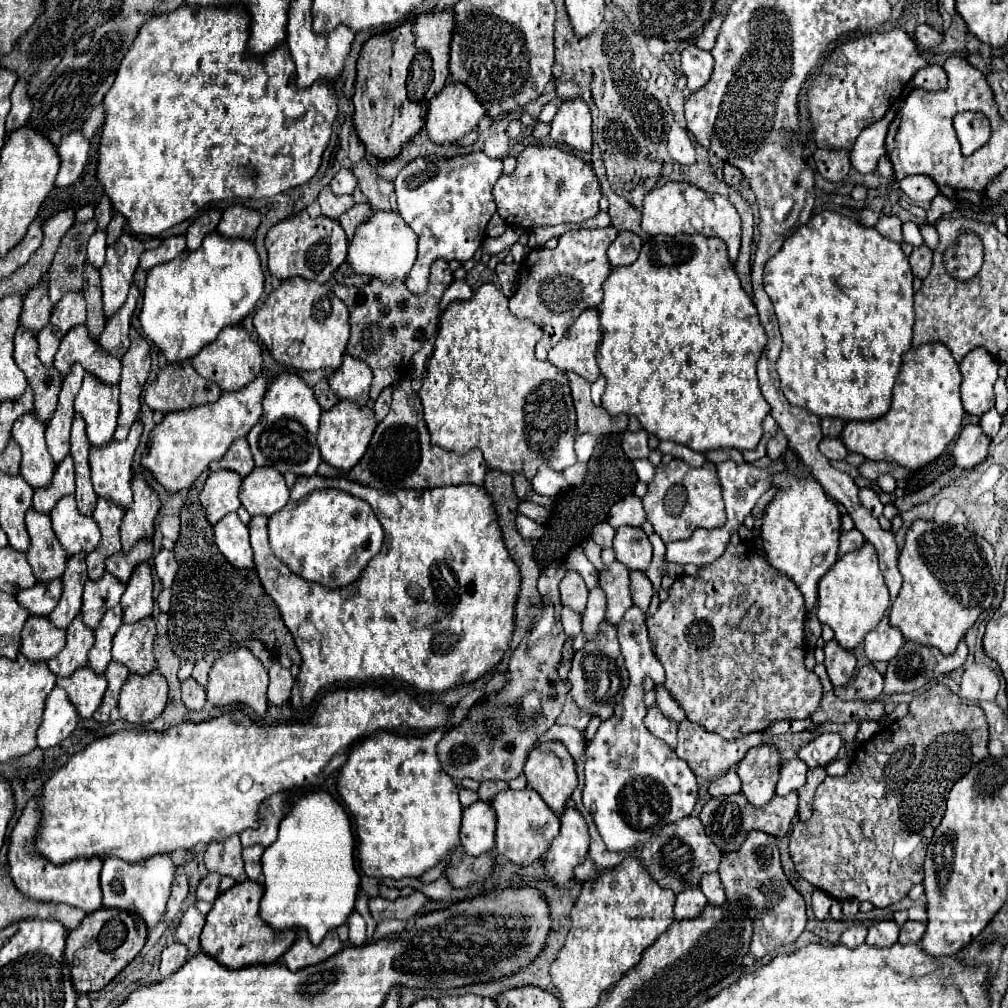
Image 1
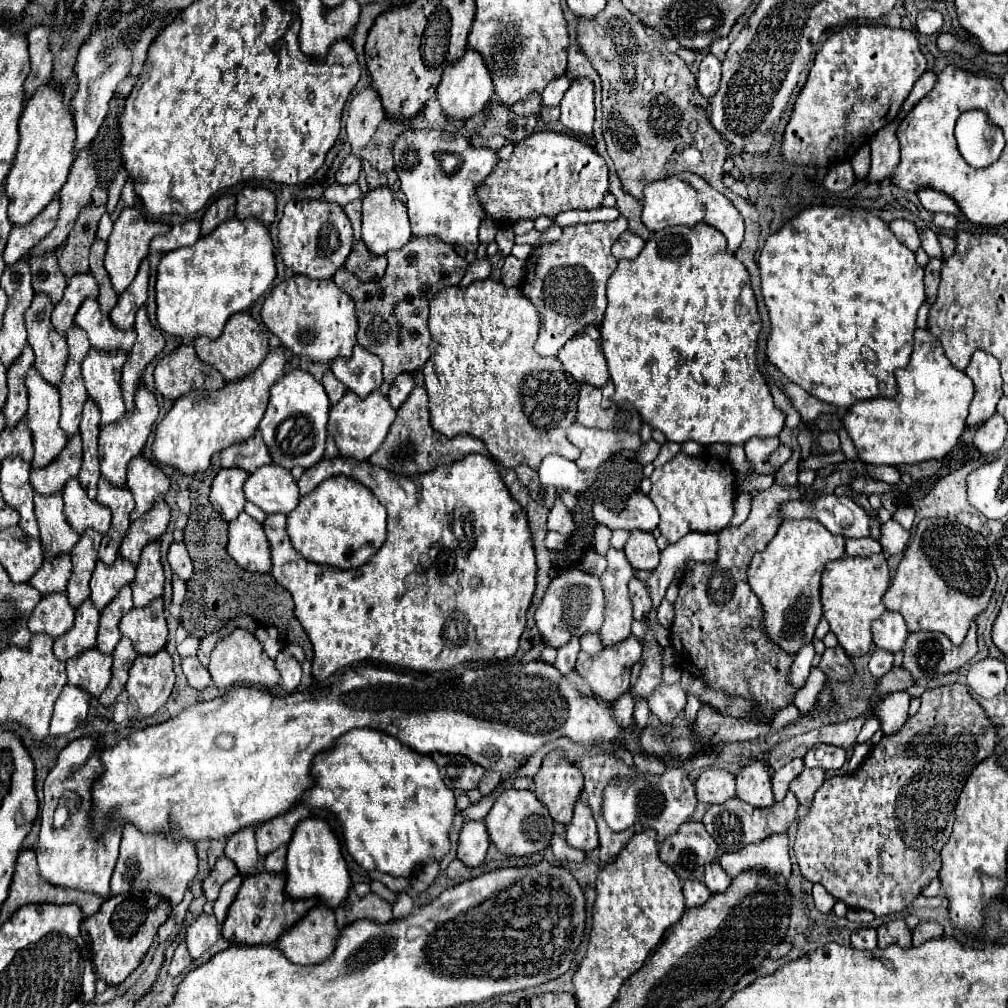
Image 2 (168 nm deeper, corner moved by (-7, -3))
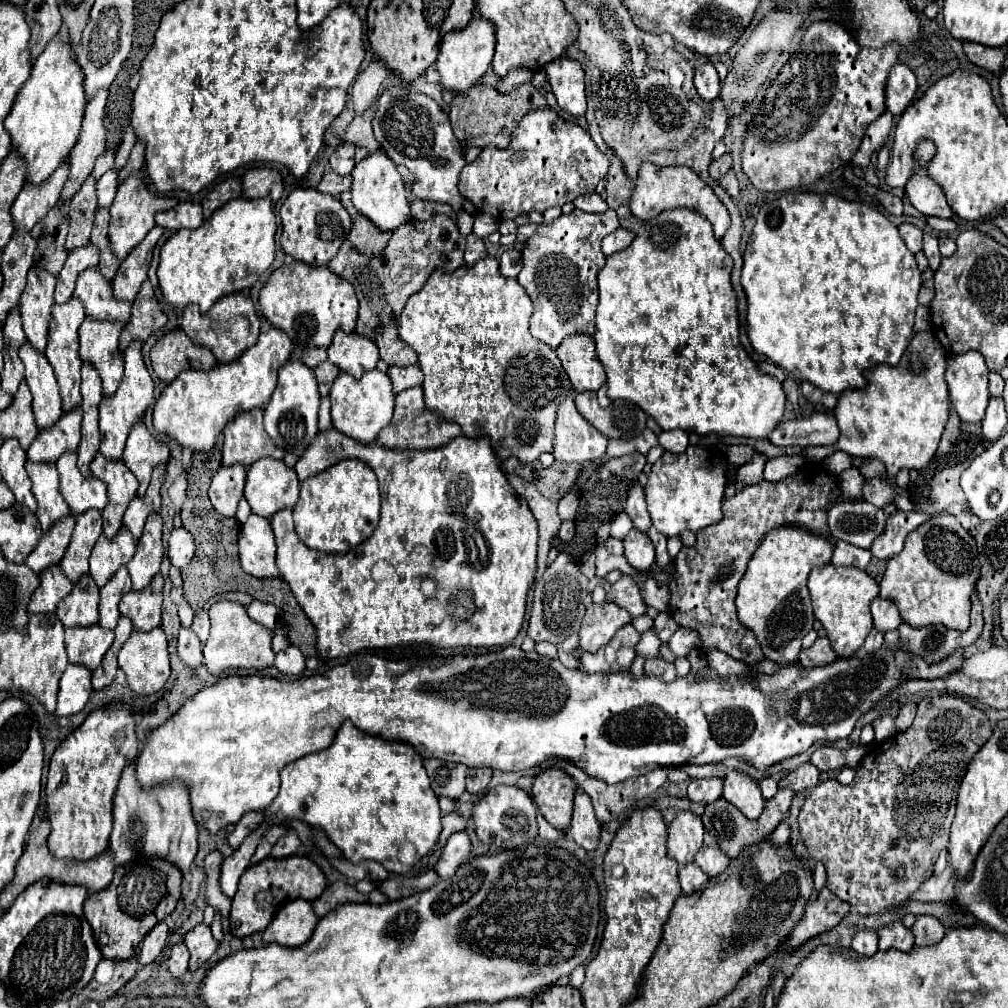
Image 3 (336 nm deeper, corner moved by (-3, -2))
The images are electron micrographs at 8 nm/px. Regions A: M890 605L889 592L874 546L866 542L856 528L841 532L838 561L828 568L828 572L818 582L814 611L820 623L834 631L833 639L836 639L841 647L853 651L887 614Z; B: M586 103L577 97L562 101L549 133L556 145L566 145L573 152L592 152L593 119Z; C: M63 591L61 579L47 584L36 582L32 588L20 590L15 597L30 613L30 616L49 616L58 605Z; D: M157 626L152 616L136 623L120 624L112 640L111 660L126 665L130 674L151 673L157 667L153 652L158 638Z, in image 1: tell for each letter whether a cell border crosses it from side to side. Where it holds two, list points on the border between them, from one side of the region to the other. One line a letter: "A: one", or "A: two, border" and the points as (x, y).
A: two, border (865, 541), (859, 548), (839, 555)
B: one
C: one
D: one

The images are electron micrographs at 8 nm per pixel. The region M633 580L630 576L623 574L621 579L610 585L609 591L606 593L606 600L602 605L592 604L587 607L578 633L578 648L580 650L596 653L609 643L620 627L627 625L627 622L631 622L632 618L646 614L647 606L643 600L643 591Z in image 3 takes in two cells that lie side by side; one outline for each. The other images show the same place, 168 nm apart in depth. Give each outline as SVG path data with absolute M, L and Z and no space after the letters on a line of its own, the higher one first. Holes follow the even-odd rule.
M623 574L621 579L610 585L606 600L619 605L619 608L625 609L632 618L636 618L646 614L647 606L643 600L642 589L633 580Z
M605 600L602 605L590 605L581 620L578 648L588 653L596 653L609 643L620 627L624 627L631 620L630 613L609 600Z

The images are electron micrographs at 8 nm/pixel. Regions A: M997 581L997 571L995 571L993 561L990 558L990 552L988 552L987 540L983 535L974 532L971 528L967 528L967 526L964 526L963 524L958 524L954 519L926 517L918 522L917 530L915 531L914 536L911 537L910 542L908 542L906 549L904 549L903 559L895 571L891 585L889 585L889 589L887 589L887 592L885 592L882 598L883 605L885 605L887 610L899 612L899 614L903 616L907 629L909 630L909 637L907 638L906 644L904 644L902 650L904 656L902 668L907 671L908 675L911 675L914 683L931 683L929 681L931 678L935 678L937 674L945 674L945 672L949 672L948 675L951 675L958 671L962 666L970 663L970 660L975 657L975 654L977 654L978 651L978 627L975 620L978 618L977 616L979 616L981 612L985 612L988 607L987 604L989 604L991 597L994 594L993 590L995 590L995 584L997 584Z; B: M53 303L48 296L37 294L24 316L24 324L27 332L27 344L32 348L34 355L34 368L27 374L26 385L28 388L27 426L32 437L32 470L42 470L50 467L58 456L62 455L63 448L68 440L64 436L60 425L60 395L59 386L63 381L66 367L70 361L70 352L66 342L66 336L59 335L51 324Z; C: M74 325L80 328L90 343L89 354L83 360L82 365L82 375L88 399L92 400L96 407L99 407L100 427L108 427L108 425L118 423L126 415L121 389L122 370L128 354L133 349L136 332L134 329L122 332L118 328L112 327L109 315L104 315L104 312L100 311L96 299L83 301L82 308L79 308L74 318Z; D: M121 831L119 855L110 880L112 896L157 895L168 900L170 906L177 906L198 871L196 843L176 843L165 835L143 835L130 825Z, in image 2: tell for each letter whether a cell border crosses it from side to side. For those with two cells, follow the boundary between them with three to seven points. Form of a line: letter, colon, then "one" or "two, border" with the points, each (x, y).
A: two, border (974, 620), (966, 631), (962, 642), (958, 645), (941, 632), (922, 630), (910, 633)
B: two, border (34, 367), (45, 380), (57, 389)
C: two, border (90, 348), (93, 347), (105, 353), (122, 351), (127, 355)
D: one

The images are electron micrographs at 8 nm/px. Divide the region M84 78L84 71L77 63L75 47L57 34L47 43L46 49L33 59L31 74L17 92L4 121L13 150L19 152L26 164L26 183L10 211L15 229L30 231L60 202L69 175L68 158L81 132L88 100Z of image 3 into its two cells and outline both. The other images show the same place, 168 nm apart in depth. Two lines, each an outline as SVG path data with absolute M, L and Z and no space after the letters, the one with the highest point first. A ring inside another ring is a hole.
M58 34L33 59L31 74L19 88L4 121L13 150L19 152L26 164L26 182L43 183L62 161L68 160L81 132L88 100L84 78L84 71L77 63L75 47L70 41L63 41Z
M62 161L59 167L43 183L26 182L11 207L14 228L30 231L47 212L60 202L61 192L68 179L70 165Z

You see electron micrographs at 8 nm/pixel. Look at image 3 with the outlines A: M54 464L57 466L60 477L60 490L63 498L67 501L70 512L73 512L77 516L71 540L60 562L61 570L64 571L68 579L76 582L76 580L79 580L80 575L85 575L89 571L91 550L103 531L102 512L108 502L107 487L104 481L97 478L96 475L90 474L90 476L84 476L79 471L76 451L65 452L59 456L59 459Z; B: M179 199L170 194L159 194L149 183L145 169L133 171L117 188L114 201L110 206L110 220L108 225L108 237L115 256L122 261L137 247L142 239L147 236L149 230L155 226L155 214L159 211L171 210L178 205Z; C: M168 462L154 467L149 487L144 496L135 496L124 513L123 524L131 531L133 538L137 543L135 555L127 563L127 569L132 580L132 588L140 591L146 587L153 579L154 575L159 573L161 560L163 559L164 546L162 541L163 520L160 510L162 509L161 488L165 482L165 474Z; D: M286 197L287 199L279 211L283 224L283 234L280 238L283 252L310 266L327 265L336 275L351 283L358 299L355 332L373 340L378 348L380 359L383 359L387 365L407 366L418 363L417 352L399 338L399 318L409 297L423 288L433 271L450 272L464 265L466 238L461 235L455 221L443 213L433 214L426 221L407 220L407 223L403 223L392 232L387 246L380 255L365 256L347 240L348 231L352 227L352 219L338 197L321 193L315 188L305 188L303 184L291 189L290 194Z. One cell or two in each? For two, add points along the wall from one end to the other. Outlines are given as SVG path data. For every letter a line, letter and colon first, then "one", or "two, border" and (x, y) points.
A: two, border (102, 511), (92, 507), (77, 516)
B: one
C: two, border (159, 512), (153, 512), (145, 520), (142, 533), (137, 540)
D: two, border (346, 240), (337, 252), (327, 264)

